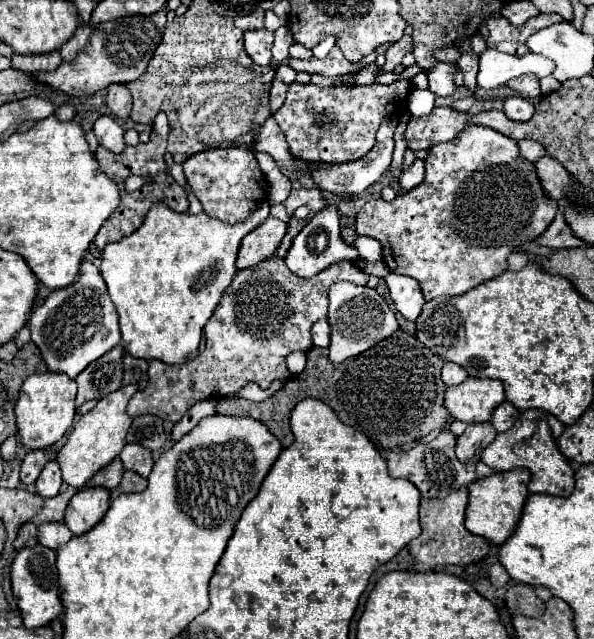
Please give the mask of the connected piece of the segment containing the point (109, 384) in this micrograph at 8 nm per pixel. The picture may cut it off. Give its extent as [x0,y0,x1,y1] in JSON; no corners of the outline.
[76,345,122,407]

